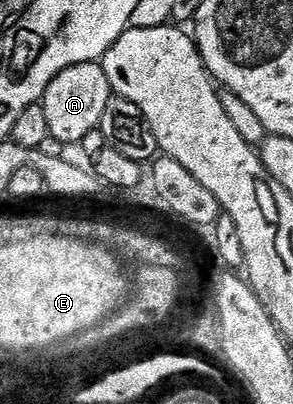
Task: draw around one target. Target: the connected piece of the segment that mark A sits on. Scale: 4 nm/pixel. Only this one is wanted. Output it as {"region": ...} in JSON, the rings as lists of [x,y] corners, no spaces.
{"region":[[[79,63],[75,67],[67,67],[67,71],[59,71],[55,79],[41,96],[40,104],[47,115],[49,135],[59,139],[66,147],[80,146],[81,140],[91,131],[101,128],[103,111],[107,108],[111,90],[107,83],[107,75],[100,63]]]}

